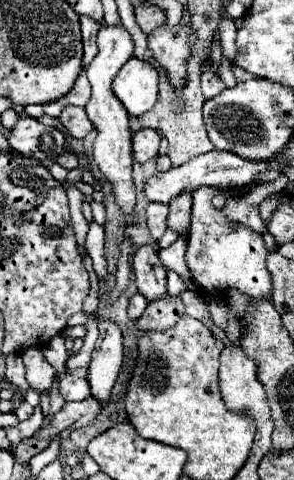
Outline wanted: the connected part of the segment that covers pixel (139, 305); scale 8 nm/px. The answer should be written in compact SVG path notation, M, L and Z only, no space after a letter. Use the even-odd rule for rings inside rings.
M135 293L133 297L131 297L131 303L129 303L129 317L133 319L133 321L137 321L141 315L143 315L143 311L145 311L145 307L147 307L147 301L145 301L145 297L141 295L141 293Z

